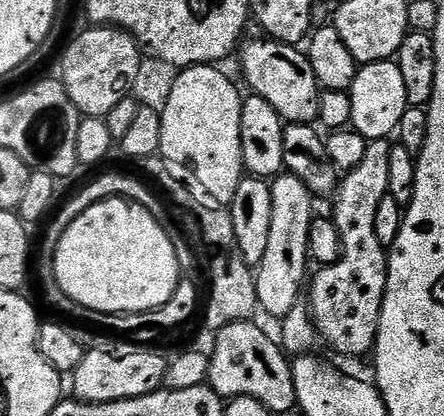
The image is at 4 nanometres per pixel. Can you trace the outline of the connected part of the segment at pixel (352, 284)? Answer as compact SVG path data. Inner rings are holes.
M389 140L368 141L363 150L363 158L350 172L340 177L335 189L333 212L331 219L337 227L341 239L341 254L333 265L318 267L317 273L312 273L307 284L307 307L313 317L313 327L316 335L333 352L341 356L365 356L374 351L377 346L379 322L383 310L383 298L387 290L387 274L389 273L389 254L375 235L375 214L379 210L379 202L389 195L388 179L390 177L391 144Z

